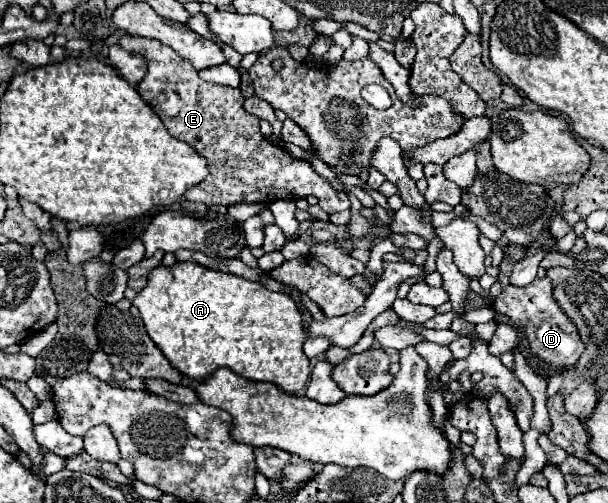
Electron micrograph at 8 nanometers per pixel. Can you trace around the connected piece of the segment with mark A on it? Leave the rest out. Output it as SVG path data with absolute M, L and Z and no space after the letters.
M176 262L172 266L158 266L156 270L152 270L148 274L148 284L146 288L136 294L136 298L132 300L132 306L136 306L142 314L142 322L146 326L146 332L148 336L154 340L154 344L164 352L164 356L168 358L168 362L182 374L182 376L188 376L190 380L206 380L216 368L230 368L232 372L236 372L238 376L244 376L246 380L256 380L256 382L272 382L276 384L278 388L282 388L284 392L288 394L296 394L300 392L302 388L306 388L308 384L308 376L310 376L310 360L308 356L304 354L302 350L302 344L306 340L304 336L304 324L302 324L302 314L300 314L300 308L298 304L284 292L270 292L266 290L262 284L258 282L250 282L246 278L238 278L234 274L224 274L224 272L218 272L218 270L210 270L210 268L204 268L196 262Z

